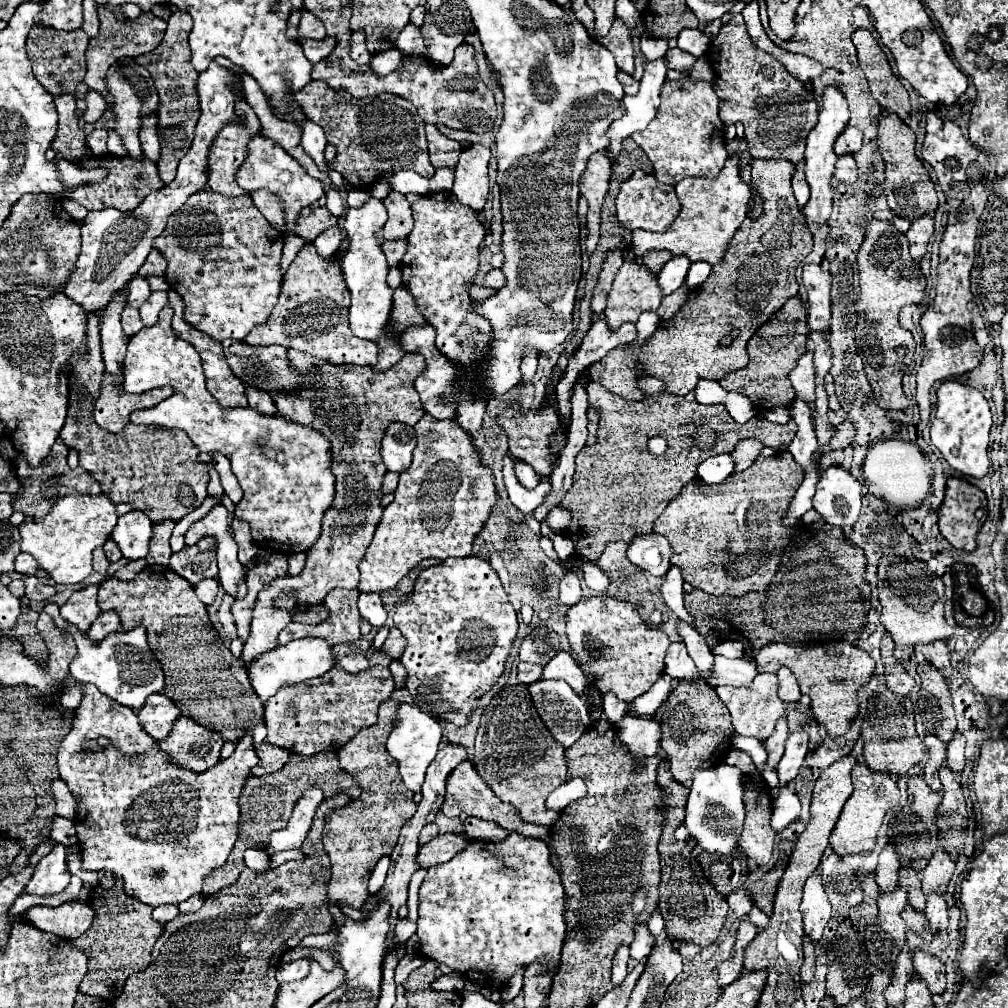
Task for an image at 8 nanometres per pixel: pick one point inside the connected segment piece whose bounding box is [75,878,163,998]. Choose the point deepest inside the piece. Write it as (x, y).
(119, 943)

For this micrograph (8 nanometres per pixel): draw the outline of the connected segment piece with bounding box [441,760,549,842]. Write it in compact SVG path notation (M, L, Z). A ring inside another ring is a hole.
M469 760L459 762L455 772L451 772L451 776L447 776L447 794L445 794L441 812L445 816L449 816L449 818L457 818L461 814L467 814L467 816L475 816L475 818L481 818L481 820L493 820L493 822L497 822L505 830L515 830L515 832L519 832L523 836L533 836L533 838L541 838L541 840L549 842L549 828L523 822L519 818L517 810L511 804L503 804L493 794L493 790L479 778L479 774L475 772L475 768L473 768L473 764Z

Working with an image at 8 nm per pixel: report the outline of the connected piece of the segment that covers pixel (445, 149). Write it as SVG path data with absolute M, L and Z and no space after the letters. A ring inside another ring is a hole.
M427 124L425 126L427 132L427 142L429 142L429 156L431 156L431 164L435 168L441 166L455 166L461 154L461 144L455 140L449 140L447 136L443 136L435 124Z

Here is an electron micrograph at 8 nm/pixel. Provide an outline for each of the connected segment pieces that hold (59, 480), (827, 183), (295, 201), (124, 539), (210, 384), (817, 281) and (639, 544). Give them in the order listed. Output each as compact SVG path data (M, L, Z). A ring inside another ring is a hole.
M51 448L49 456L41 462L41 466L37 470L29 470L27 462L19 460L17 476L23 482L25 490L23 490L21 496L17 496L13 500L13 510L23 512L27 518L33 518L33 520L47 516L51 512L51 508L55 506L55 500L63 498L65 494L71 494L71 492L79 492L79 494L87 494L87 496L99 496L101 494L101 488L99 488L99 484L95 482L95 478L91 474L69 474L67 448L61 450L61 452L55 450L55 460L53 460L53 448Z
M829 86L823 94L823 108L819 112L819 122L815 124L815 128L809 132L807 136L807 148L805 148L805 180L811 188L811 198L803 208L803 214L807 218L807 224L817 222L823 224L829 214L831 214L831 198L833 198L833 190L831 190L831 178L835 172L835 164L837 164L837 154L833 152L833 144L837 140L837 136L843 132L843 128L847 128L849 122L849 108L847 108L847 100L843 98L843 94Z
M257 134L251 142L249 142L249 156L247 160L239 167L235 174L237 184L245 190L245 192L257 192L257 190L269 190L275 196L281 198L283 208L285 208L285 228L289 234L295 232L295 220L301 212L301 208L317 202L323 196L323 186L317 178L309 176L299 164L297 160L293 160L279 144L275 144L269 138L263 138L261 134Z
M131 510L119 518L111 538L117 542L125 558L137 560L147 556L151 532L153 532L151 520L139 510Z
M169 290L169 306L173 308L173 330L177 332L177 336L181 340L189 340L189 344L195 346L195 350L199 352L201 356L201 362L203 362L203 372L205 372L205 380L207 380L207 390L211 392L211 396L215 396L215 400L219 402L221 408L245 408L247 406L247 396L245 396L245 386L241 384L239 378L233 376L233 372L229 370L227 362L225 362L225 354L223 354L223 348L217 340L211 340L207 334L199 332L195 326L187 324L183 320L183 298L175 292L175 290Z
M807 264L803 268L803 286L809 296L807 306L807 324L811 332L827 334L831 326L831 274L825 272L821 266Z
M655 532L633 538L625 554L629 562L639 566L641 570L647 570L653 576L665 576L671 566L669 564L669 558L671 558L669 542Z

